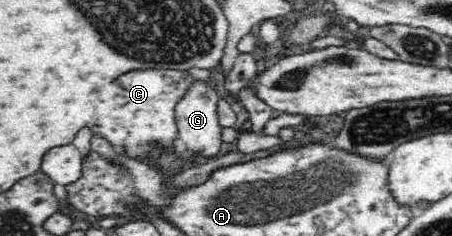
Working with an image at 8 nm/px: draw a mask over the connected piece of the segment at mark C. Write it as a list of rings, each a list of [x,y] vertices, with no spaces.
[[[176,69],[128,71],[98,91],[96,115],[90,119],[87,127],[95,135],[105,137],[130,158],[148,156],[152,143],[161,143],[162,148],[170,148],[178,137],[175,106],[189,89],[192,79],[190,72]]]

